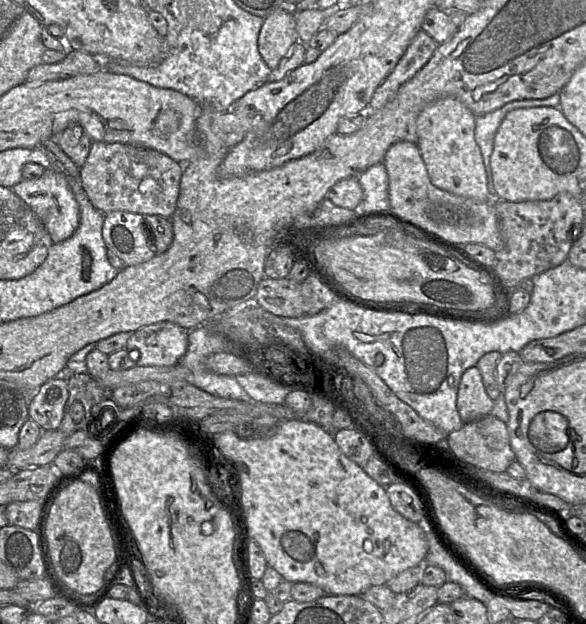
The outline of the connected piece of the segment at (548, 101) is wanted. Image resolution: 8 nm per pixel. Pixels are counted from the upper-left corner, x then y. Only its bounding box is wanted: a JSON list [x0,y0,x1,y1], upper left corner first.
[474,93,560,202]

